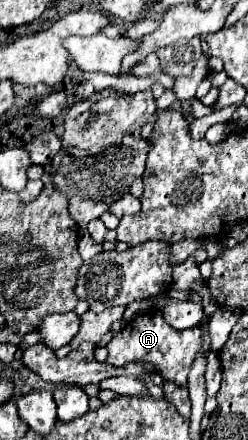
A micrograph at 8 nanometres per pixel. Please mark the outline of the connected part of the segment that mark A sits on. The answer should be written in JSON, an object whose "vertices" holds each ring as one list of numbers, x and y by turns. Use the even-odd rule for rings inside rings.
{"vertices":[[148,311,144,315,134,317,114,339,108,343,108,363,114,367,122,367,132,361,148,361,154,363,164,379,178,379,178,385,186,385,188,371,196,359,196,351,200,349,200,327,190,329,174,329,170,327,162,311]]}

